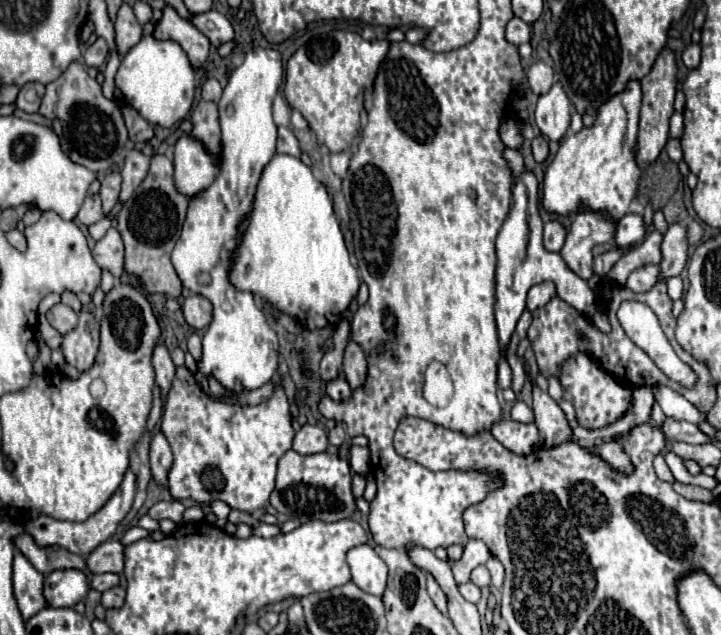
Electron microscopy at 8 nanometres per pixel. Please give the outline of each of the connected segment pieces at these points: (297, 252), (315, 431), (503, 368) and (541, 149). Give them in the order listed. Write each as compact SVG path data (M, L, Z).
M274 154L264 168L230 280L238 290L262 294L280 312L302 320L310 330L334 324L338 320L334 308L344 312L358 294L358 272L350 264L332 200L302 160Z
M304 424L300 432L296 432L292 448L300 454L316 454L316 452L324 452L326 446L328 446L328 436L324 428Z
M502 358L498 364L498 386L504 390L504 388L510 388L510 384L512 384L512 370L506 364L506 360Z
M538 136L532 140L532 152L536 162L544 162L548 158L548 142L544 136Z

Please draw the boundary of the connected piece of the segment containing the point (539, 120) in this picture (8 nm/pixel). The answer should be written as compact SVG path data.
M554 82L552 88L538 98L536 104L536 126L540 132L554 142L560 142L570 126L570 100L560 82Z

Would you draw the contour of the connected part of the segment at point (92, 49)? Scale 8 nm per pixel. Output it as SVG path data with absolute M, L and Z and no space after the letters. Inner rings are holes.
M98 38L92 46L86 48L82 60L86 66L94 66L94 68L100 68L104 62L106 62L106 56L108 56L108 46L106 46L106 40L104 38Z

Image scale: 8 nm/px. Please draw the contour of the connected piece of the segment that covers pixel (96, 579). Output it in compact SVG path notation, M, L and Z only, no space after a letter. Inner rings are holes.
M106 572L106 574L96 574L96 576L92 576L90 586L92 586L92 588L96 588L96 590L100 590L100 592L106 592L108 588L116 586L118 582L120 582L120 574Z

